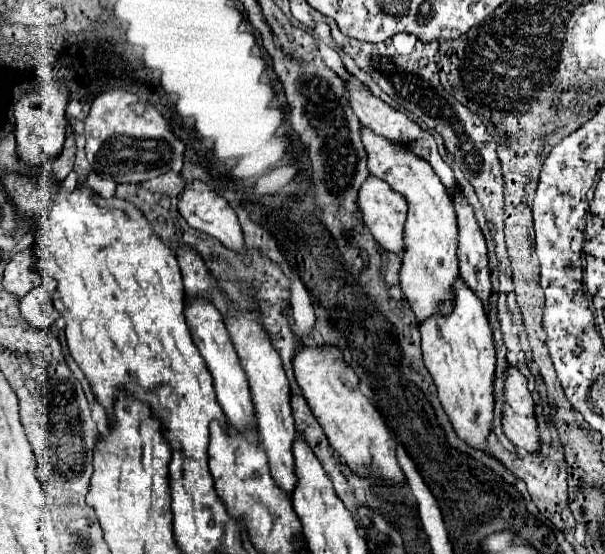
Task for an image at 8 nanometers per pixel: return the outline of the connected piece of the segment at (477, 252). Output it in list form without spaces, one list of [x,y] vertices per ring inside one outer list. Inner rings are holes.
[[[466,197],[462,203],[454,203],[458,215],[458,265],[464,281],[468,287],[484,301],[488,311],[488,297],[490,297],[490,269],[488,269],[488,255],[486,255],[486,239],[474,219],[474,211]]]

